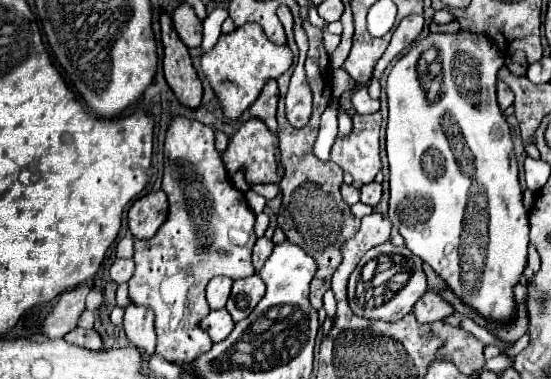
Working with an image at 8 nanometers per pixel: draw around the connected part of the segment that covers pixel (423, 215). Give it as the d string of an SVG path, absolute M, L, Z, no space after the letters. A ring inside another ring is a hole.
M464 29L456 33L430 33L396 61L396 65L392 67L388 75L388 87L386 87L388 109L390 109L388 129L386 129L386 153L388 153L388 163L390 163L388 219L392 221L392 225L398 227L400 235L406 241L406 247L424 263L428 263L466 305L474 307L478 313L484 313L484 317L492 317L496 321L502 321L504 317L512 317L512 309L514 309L512 289L518 283L526 267L526 251L528 251L528 211L522 205L522 189L518 183L518 163L514 157L509 125L496 101L496 81L498 81L498 71L502 65L504 65L502 51L496 47L494 41L488 41L488 37L484 37L482 33L478 35L478 33L470 33ZM432 169L442 169L442 173L430 177Z

